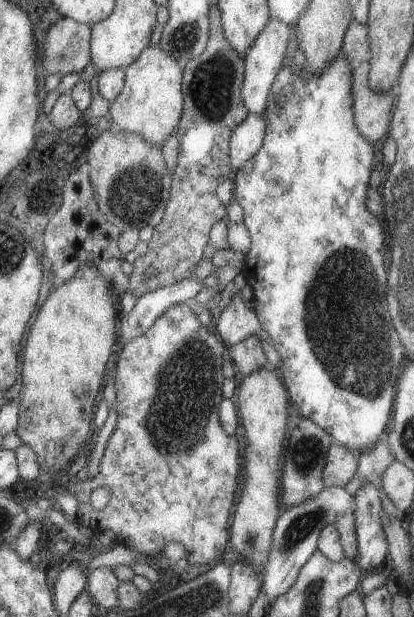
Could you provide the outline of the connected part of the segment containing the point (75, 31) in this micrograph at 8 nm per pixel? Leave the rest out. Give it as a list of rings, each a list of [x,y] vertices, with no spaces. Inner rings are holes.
[[[61,17],[50,26],[43,40],[38,44],[37,62],[41,62],[45,74],[65,76],[82,73],[90,63],[90,40],[92,25]]]

